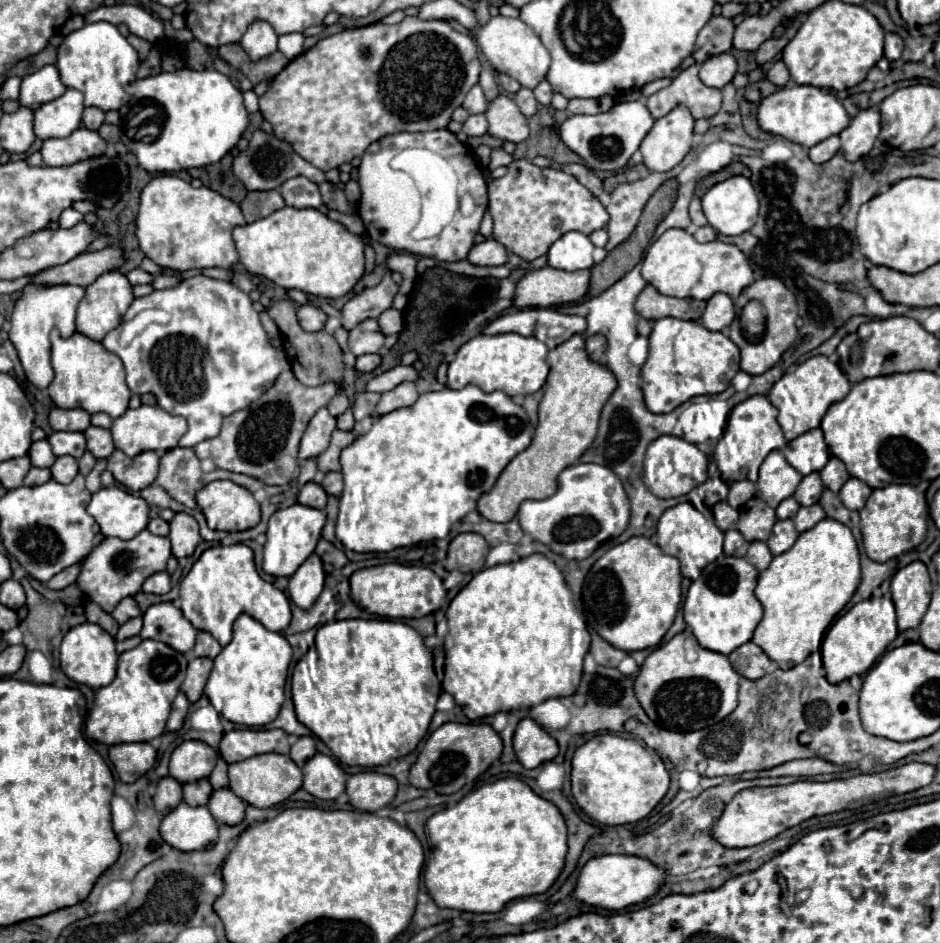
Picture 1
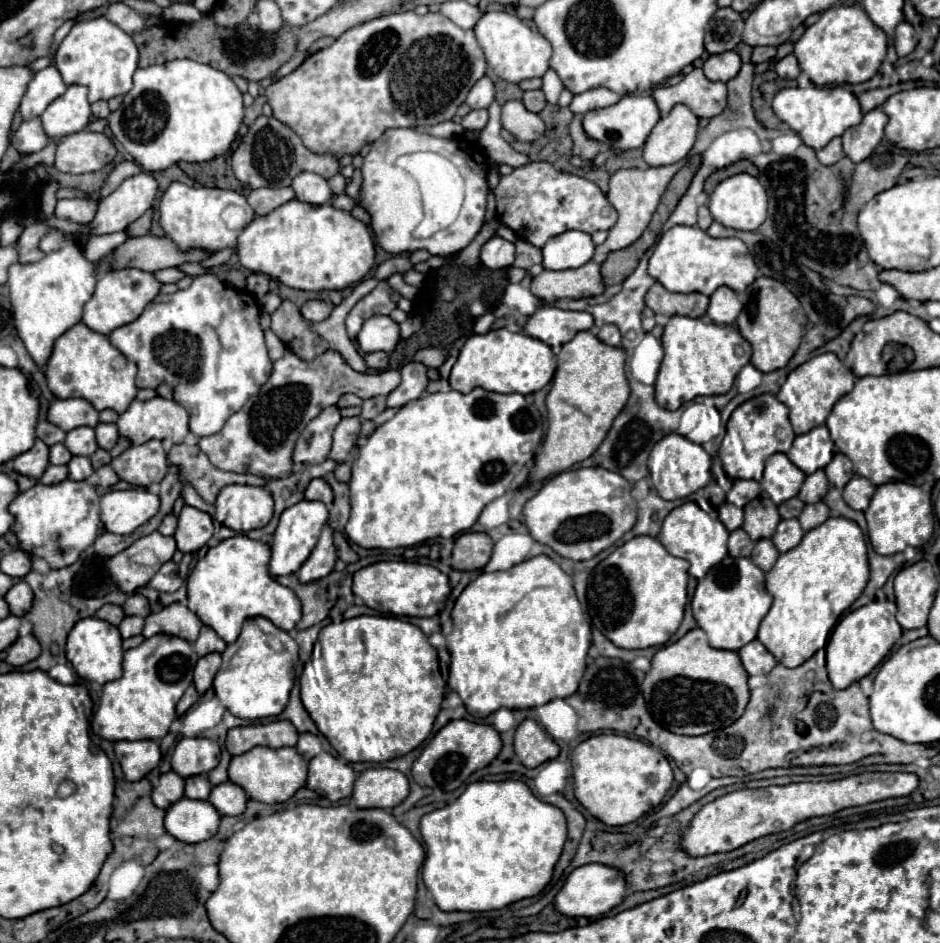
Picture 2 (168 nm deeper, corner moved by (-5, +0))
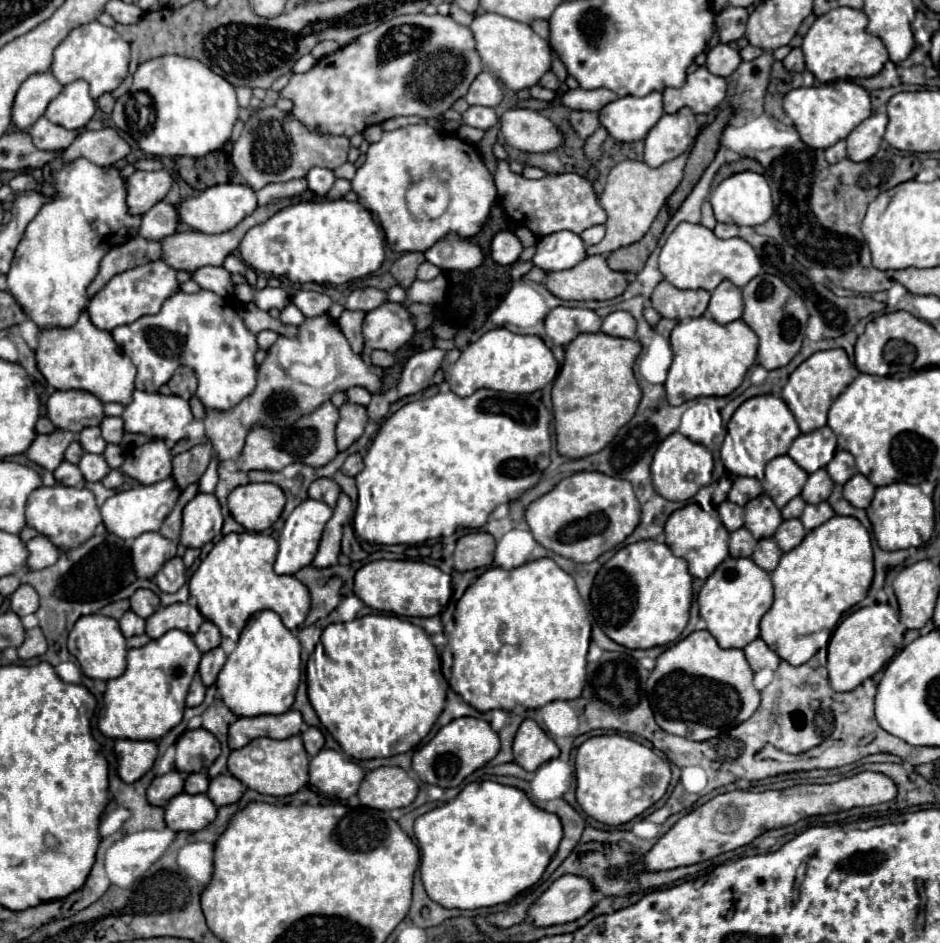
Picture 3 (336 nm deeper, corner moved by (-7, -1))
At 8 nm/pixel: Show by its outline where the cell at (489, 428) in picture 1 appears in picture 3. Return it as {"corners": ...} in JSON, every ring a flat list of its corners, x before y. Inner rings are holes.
{"corners":[[478,389,470,397,458,397,456,393,436,393,434,397,422,399,422,401,412,401,400,407,394,415,390,415,380,431,376,433,372,445,368,447,368,453,364,457,364,469,356,475,356,487,358,487,358,505,356,505,354,515,354,531,360,539,364,539,370,545,420,545,428,539,438,539,438,537,450,537,456,533,456,529,480,529,488,515,500,505,514,501,518,495,522,495,526,489,534,487,542,471,550,463,550,413,540,401,540,393,532,395,510,395,510,393,498,393,492,389]]}

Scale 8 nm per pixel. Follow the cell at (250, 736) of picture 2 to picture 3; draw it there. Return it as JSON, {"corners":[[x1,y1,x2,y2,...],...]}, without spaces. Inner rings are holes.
{"corners":[[286,711,282,715,262,715,262,717,240,717,230,725,228,745,230,749,242,749,258,737,288,739,300,735,304,727,302,715,298,711]]}

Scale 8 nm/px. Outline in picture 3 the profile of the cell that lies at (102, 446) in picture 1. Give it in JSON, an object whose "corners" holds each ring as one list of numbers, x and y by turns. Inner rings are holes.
{"corners":[[104,417,104,421,100,423,100,429,102,429,102,437,106,443,118,445,124,435,124,425,120,417]]}

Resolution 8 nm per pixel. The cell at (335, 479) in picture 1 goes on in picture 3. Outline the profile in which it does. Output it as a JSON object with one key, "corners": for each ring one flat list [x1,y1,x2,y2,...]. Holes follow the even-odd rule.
{"corners":[[356,453,356,455,350,455,346,461,344,461,344,465,342,465,342,473,344,475,348,475,348,477,354,477,354,475,358,475,360,471,362,471,362,457]]}

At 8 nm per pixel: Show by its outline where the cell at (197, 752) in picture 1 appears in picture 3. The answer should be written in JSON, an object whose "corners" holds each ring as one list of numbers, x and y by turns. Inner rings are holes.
{"corners":[[194,729,176,741,176,769,182,773,206,773,220,755,218,739,206,729]]}

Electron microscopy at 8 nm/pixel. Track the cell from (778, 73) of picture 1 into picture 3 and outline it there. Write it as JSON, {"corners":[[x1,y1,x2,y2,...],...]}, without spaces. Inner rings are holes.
{"corners":[[800,47,792,49,792,51,790,51,790,55,788,55,782,63,784,63,784,67,786,67,788,71,798,71,798,73,802,73,802,71,804,71,804,57,802,57,802,49,800,49]]}

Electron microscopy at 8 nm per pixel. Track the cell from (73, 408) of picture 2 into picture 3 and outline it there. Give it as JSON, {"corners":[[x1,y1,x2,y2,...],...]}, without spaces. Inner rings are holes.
{"corners":[[54,391,46,403,48,419,64,431,80,433,86,427,100,425,104,419,102,401,82,391]]}

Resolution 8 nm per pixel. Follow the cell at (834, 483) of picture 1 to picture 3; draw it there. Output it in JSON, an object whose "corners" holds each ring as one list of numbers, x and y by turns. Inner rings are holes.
{"corners":[[838,451,830,461,830,465,826,465,826,471,830,473,832,481,838,485,844,485,850,477,854,477,854,473,858,473,854,465,854,457,848,451]]}

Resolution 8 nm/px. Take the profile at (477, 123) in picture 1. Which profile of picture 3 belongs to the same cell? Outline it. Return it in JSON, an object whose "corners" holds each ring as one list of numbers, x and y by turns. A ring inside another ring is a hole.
{"corners":[[470,107,466,113,462,113,462,123,476,127,476,129,490,129,498,121,492,107]]}

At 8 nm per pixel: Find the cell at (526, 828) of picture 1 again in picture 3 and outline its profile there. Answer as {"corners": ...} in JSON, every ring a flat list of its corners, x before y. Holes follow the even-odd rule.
{"corners":[[478,781,468,783,450,803,418,817,414,835,420,845,420,875,428,897,446,909,482,909,508,903,538,883,562,841,562,821,556,813,536,807,518,787]]}

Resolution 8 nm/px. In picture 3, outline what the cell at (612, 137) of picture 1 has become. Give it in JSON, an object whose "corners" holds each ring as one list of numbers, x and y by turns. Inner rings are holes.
{"corners":[[652,91,646,97,620,97,600,111,600,125,622,143,642,141,646,133,664,115,662,93]]}

